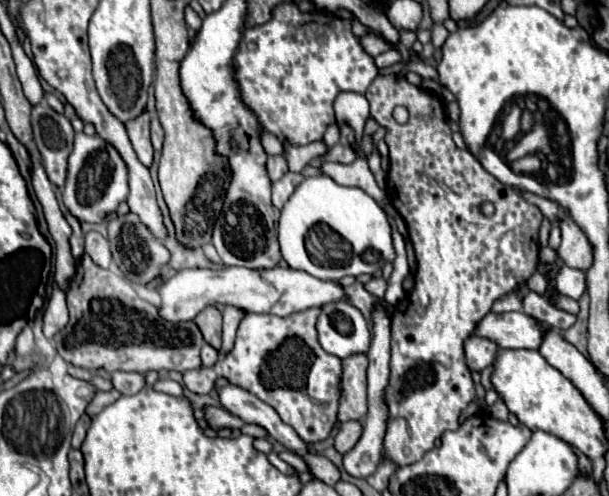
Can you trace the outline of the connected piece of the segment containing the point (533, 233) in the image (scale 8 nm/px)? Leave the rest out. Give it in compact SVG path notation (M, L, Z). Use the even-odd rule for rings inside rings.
M381 73L381 75L375 77L375 81L371 83L371 87L367 89L365 97L367 97L369 105L371 105L371 119L375 119L377 125L385 127L385 131L387 131L385 133L385 143L389 147L391 167L389 167L387 189L385 191L387 191L387 197L389 197L391 205L397 209L397 213L407 223L409 239L413 243L415 259L417 259L415 287L413 287L413 291L403 301L397 303L397 311L391 317L391 379L389 379L389 387L387 387L387 393L385 393L385 401L389 405L389 421L387 421L387 433L385 433L385 457L389 457L391 461L395 461L397 465L407 465L407 463L419 461L429 449L433 449L435 441L443 435L443 431L447 431L447 429L459 429L459 423L457 423L459 413L475 399L475 385L473 385L473 379L471 379L471 371L469 371L469 367L465 363L463 341L473 335L475 325L479 323L479 319L483 319L483 315L489 313L489 309L491 309L491 305L493 305L495 299L501 299L503 295L517 291L537 271L537 263L539 263L539 227L541 227L541 221L543 221L543 213L539 211L539 207L535 207L533 203L525 201L513 187L507 187L507 185L499 183L493 175L487 175L487 171L483 171L483 167L479 167L479 163L475 163L475 157L469 151L459 149L453 143L451 129L449 129L447 119L445 119L445 107L437 99L437 95L433 95L431 91L427 91L423 87L417 87L417 85L411 85L405 77L397 77L395 73L389 73L389 75ZM397 105L403 105L409 111L409 121L405 125L399 125L393 119L393 109ZM483 201L493 203L495 213L491 217L485 217L479 211L479 205Z

